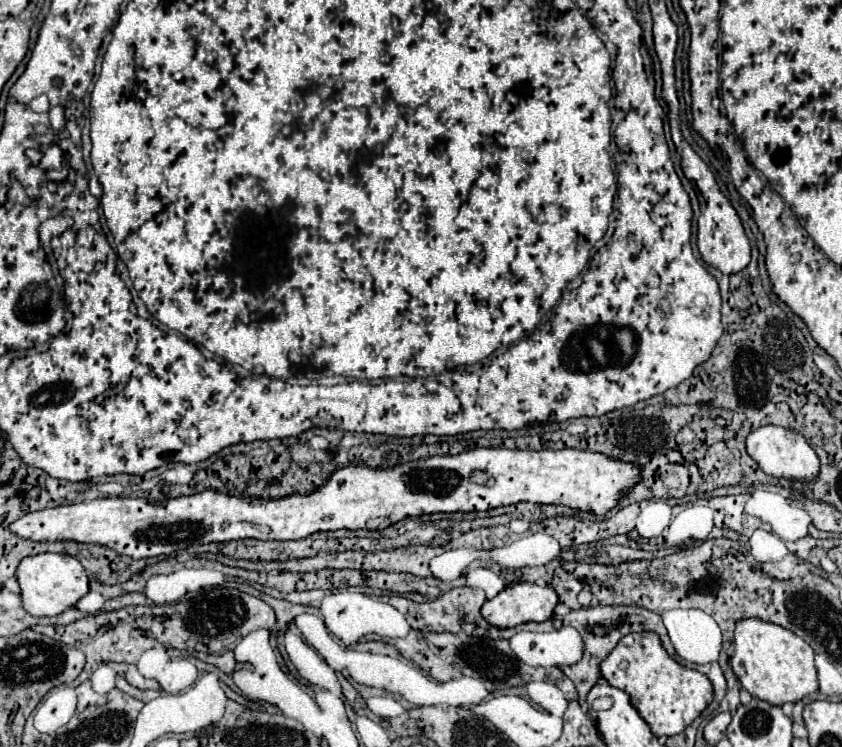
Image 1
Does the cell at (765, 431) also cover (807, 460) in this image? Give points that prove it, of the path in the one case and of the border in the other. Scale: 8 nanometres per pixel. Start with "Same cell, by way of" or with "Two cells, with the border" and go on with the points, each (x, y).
Same cell, by way of (787, 446)

